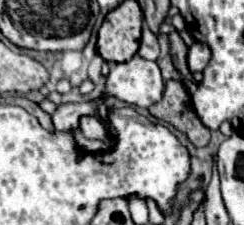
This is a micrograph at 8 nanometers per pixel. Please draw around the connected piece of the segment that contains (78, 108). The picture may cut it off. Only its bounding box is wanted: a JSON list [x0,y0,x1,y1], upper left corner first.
[51,100,105,130]

